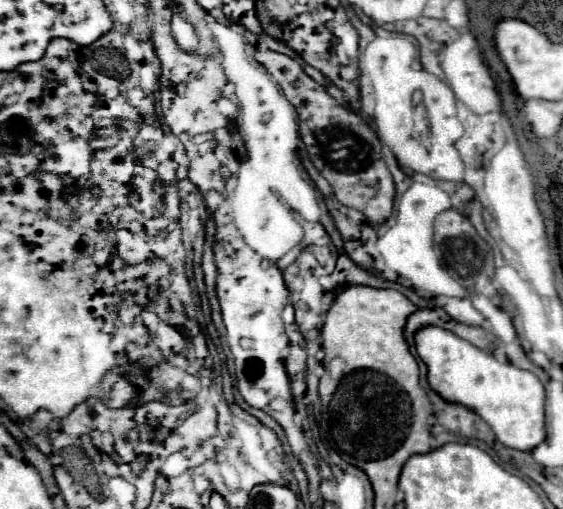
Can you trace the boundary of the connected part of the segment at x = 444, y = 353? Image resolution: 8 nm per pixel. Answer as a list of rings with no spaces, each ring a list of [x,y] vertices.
[[[427,326],[415,334],[417,352],[429,368],[429,384],[445,400],[475,410],[509,448],[531,452],[545,440],[545,388],[533,372],[495,360],[453,332]]]

